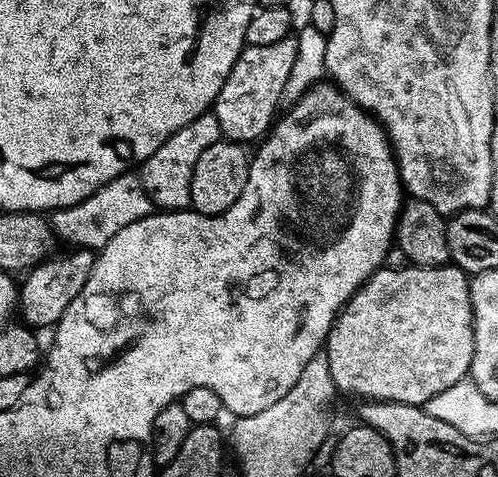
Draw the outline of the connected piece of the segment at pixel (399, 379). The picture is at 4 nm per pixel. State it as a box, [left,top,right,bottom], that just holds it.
[323,264,475,407]

